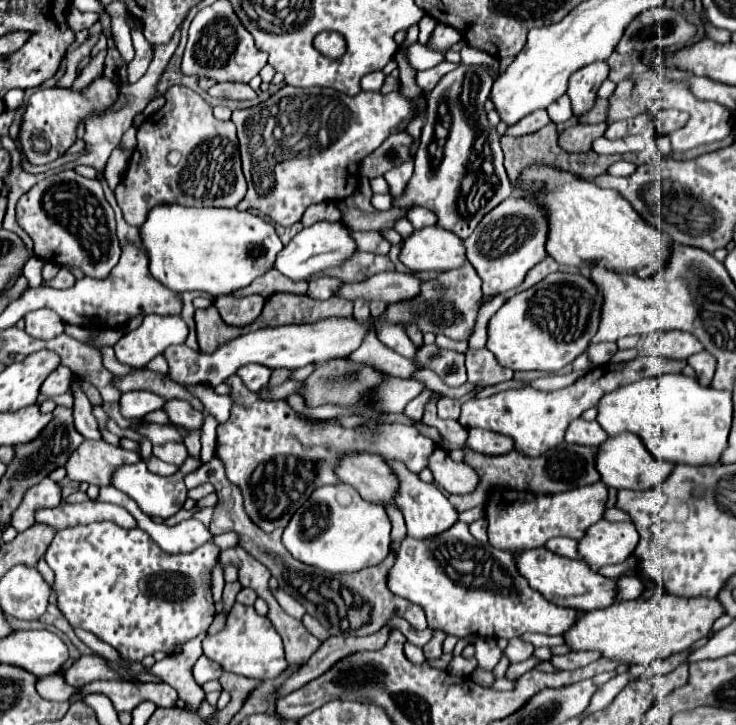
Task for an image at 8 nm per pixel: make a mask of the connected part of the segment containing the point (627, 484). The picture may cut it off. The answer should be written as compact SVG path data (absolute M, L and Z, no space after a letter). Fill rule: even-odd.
M631 432L617 434L615 438L607 438L597 450L599 450L599 454L595 454L595 464L601 474L601 482L605 482L607 486L613 486L617 490L621 490L621 488L627 488L627 490L653 488L659 482L663 482L673 470L673 464L655 460L651 456L651 452L643 446L643 442Z

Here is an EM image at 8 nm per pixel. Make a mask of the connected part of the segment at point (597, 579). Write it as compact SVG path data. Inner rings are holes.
M539 548L515 554L515 564L519 566L523 578L527 578L529 586L557 606L567 606L575 610L597 610L597 608L607 608L615 602L617 596L615 580L603 578L601 574L591 570L585 562L563 558L551 550Z

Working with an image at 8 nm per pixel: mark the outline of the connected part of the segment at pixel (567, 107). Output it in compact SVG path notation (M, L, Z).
M563 94L559 100L555 100L551 106L547 106L547 114L549 114L551 122L555 122L555 124L569 120L569 118L573 116L569 96L567 96L567 94Z

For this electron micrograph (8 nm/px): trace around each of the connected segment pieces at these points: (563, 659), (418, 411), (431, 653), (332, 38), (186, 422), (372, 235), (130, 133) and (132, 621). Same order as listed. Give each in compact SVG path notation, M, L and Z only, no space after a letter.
M571 652L567 656L553 656L551 662L555 668L559 670L575 670L575 668L583 668L591 662L599 660L599 654L595 652Z
M425 388L415 400L411 400L409 404L407 404L407 408L405 408L405 414L409 416L409 418L413 418L413 420L421 420L423 418L423 412L425 412L425 406L429 404L429 400L433 398L433 390L429 390L429 388Z
M437 630L437 632L433 634L433 638L431 638L431 642L429 642L427 646L423 646L423 652L425 652L427 658L433 658L433 660L435 660L435 658L441 658L441 654L443 654L443 650L441 650L443 636L445 636L445 632Z
M319 32L313 38L313 46L329 58L339 58L345 54L345 40L337 32Z
M167 400L165 412L169 414L171 422L175 422L175 424L187 428L187 430L201 430L203 420L205 420L203 414L199 410L195 410L185 400Z
M353 232L355 244L361 252L373 252L373 254L387 254L391 244L379 234L379 232Z
M131 126L131 128L123 135L120 146L123 149L132 152L137 145L136 133L137 129L134 126Z
M95 522L57 532L47 548L45 562L55 572L57 602L67 622L93 632L99 640L111 644L124 660L140 662L157 650L173 652L177 644L185 644L211 626L215 612L211 600L211 568L217 556L219 548L213 542L189 554L167 554L141 528L125 530L113 522Z

